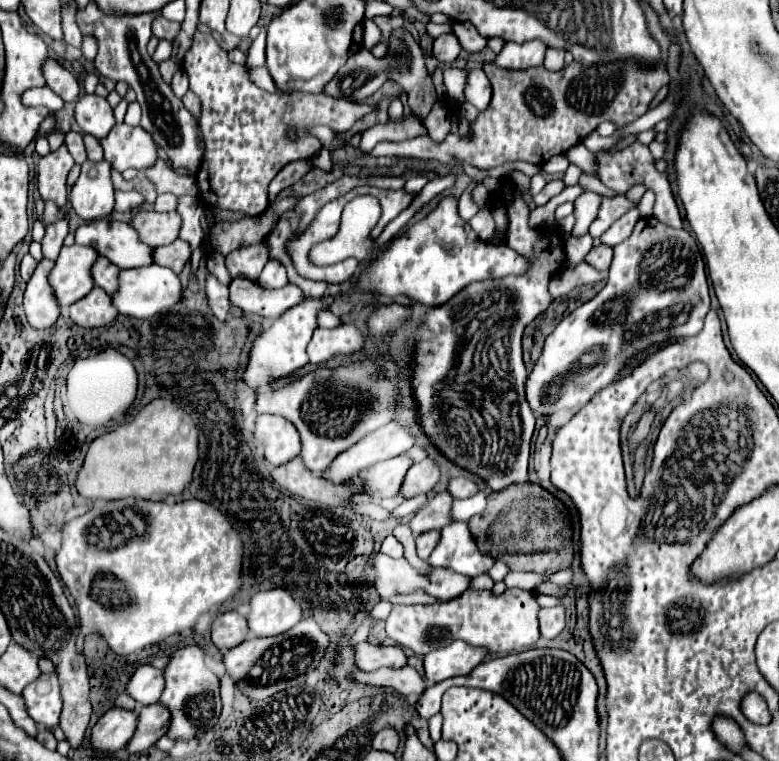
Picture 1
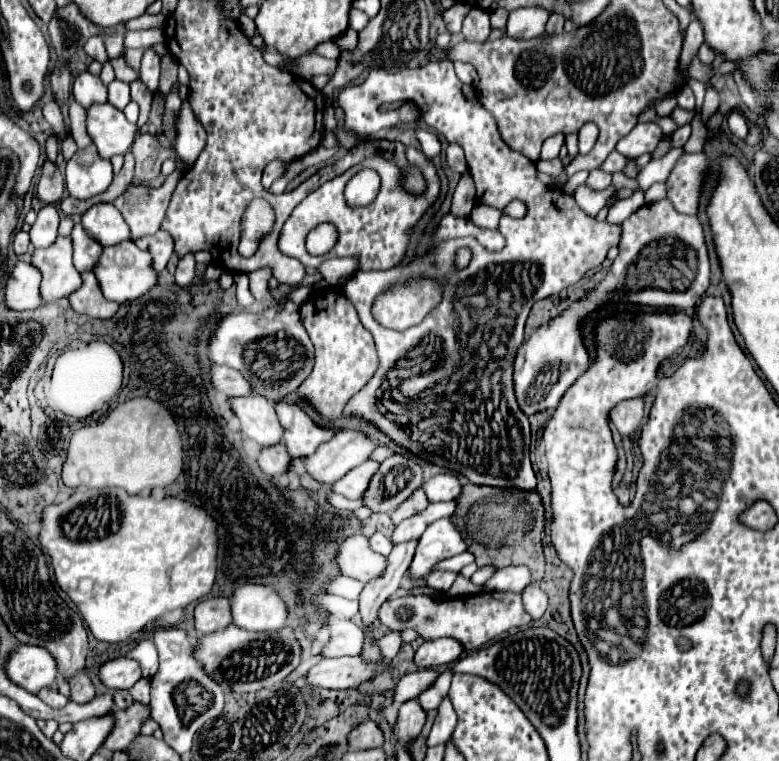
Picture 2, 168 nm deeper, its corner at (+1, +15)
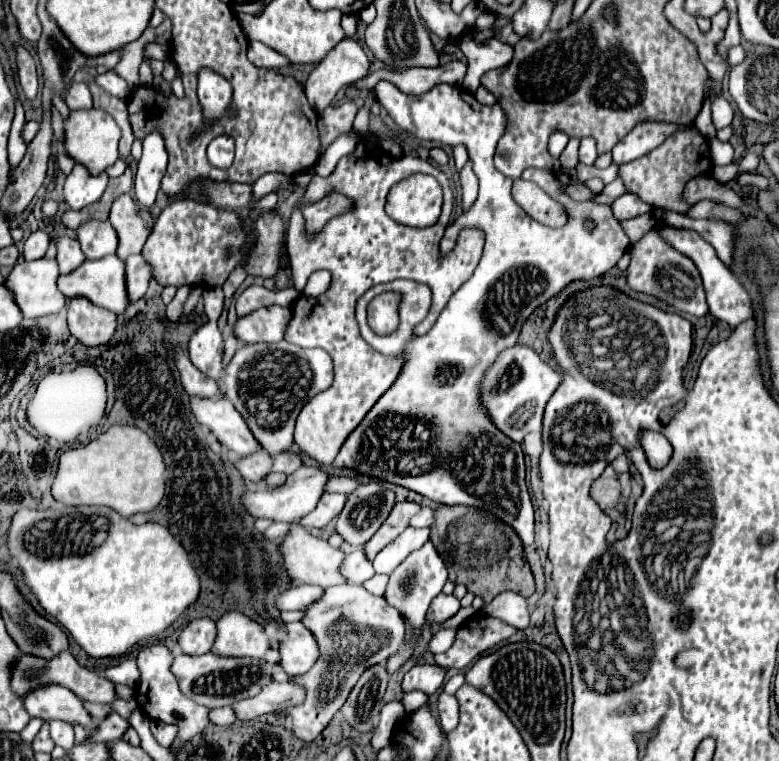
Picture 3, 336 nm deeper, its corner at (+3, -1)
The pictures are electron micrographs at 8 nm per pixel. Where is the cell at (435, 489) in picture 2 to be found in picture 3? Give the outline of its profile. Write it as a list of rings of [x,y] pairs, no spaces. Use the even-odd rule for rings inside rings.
[[[422,504],[422,510],[410,520],[410,526],[422,528],[422,526],[432,526],[434,522],[434,508],[430,504]]]

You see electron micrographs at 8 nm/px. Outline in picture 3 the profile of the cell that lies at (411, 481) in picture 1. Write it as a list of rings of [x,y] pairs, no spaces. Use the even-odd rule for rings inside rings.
[[[368,482],[358,486],[338,516],[336,530],[346,542],[354,546],[364,546],[384,524],[388,512],[396,504],[396,492],[388,482]]]

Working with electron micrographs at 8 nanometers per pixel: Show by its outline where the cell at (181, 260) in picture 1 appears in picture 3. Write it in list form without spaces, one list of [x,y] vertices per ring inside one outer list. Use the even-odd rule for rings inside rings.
[[[142,254],[130,256],[126,260],[126,284],[130,302],[136,302],[146,294],[150,280],[152,280],[152,268],[148,262],[144,262],[144,256]]]

